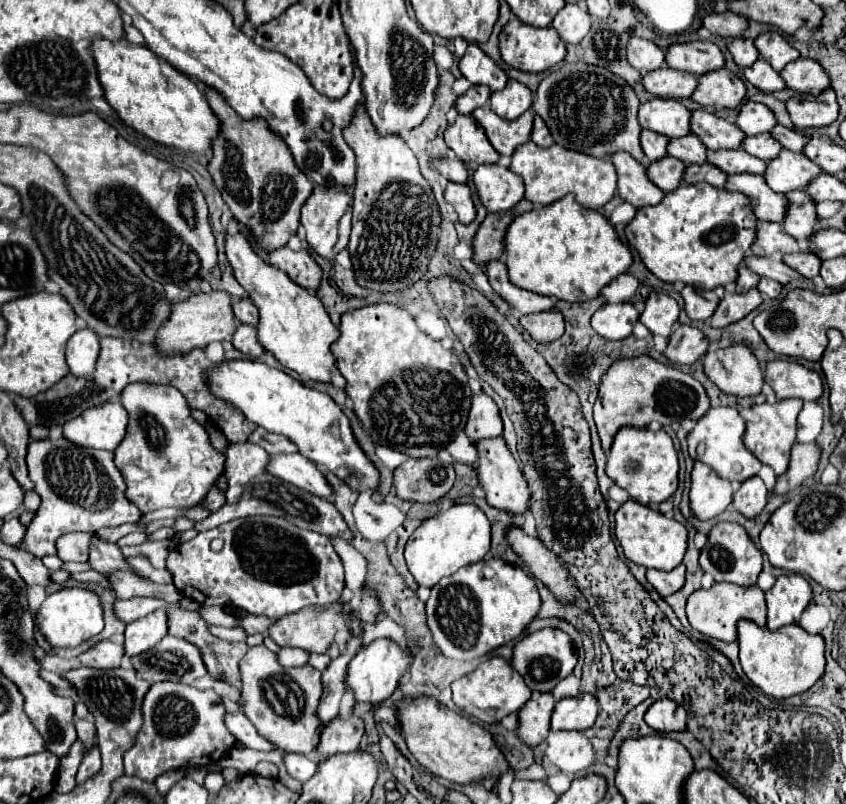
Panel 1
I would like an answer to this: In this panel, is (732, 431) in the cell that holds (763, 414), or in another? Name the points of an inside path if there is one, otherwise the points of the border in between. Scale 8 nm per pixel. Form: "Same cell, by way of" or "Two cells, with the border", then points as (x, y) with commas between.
Two cells, with the border (745, 422), (744, 444), (763, 465)

